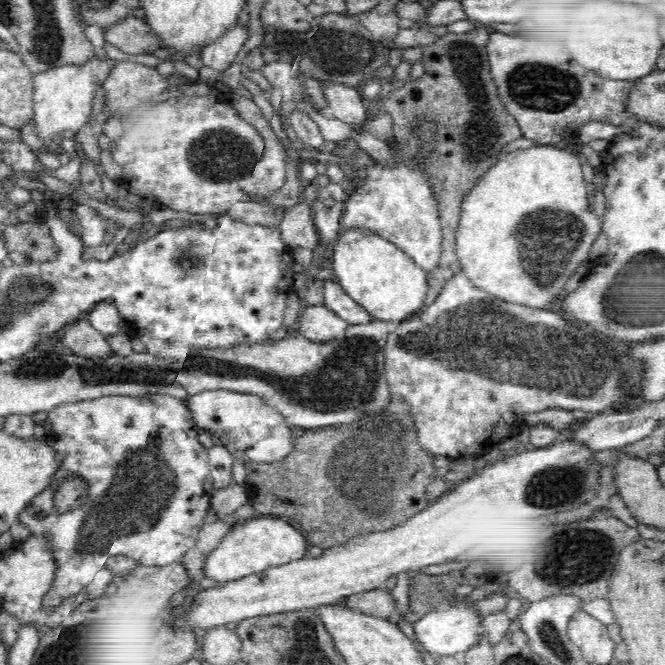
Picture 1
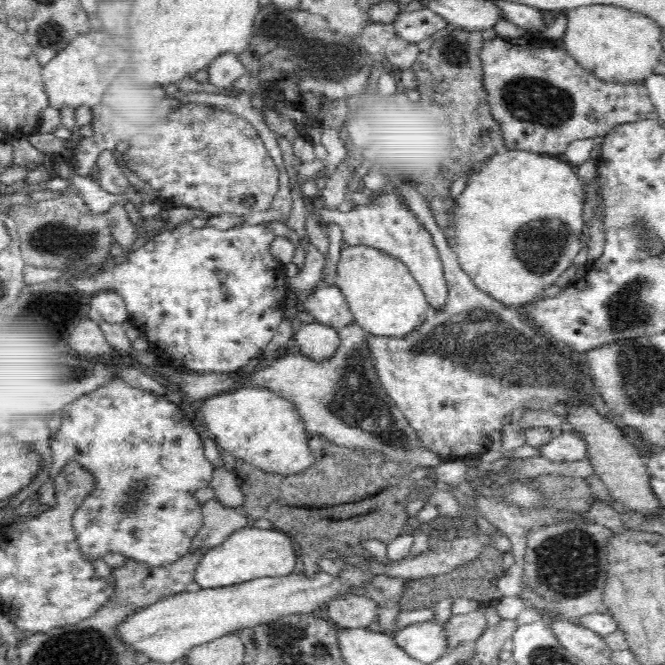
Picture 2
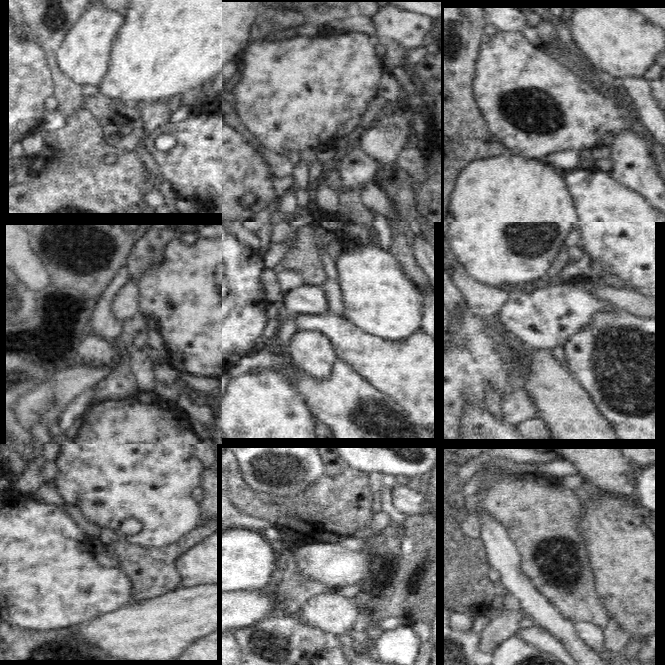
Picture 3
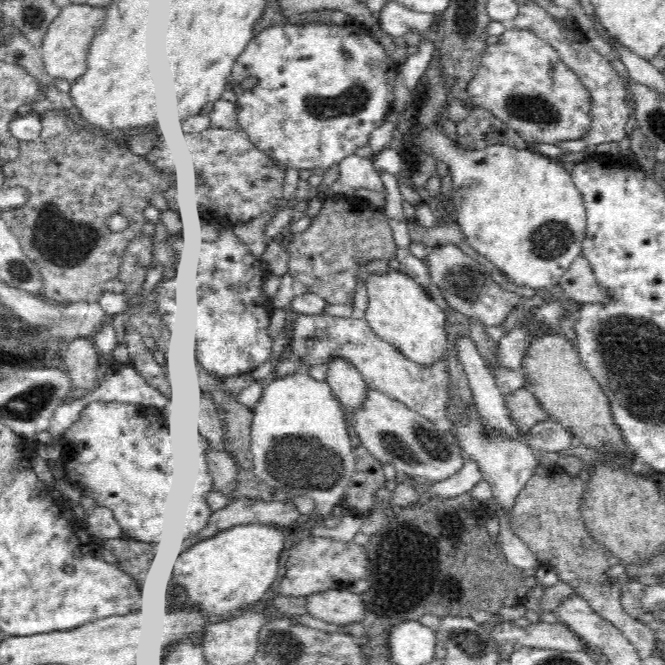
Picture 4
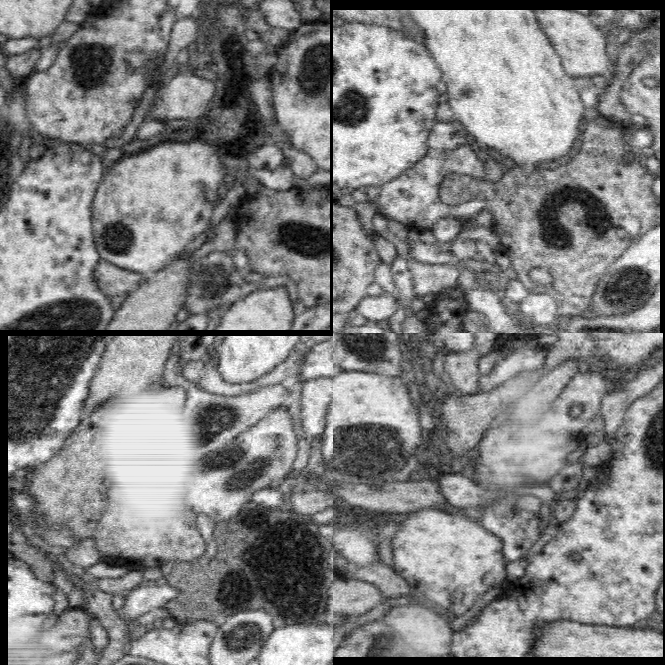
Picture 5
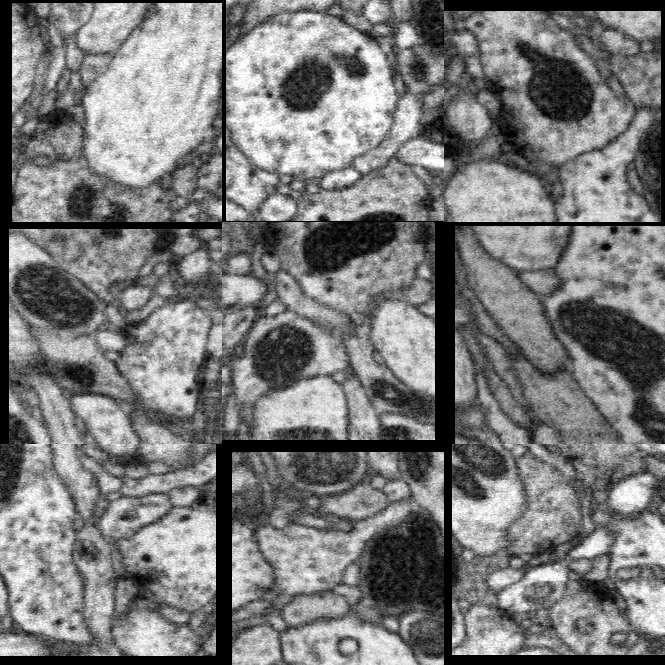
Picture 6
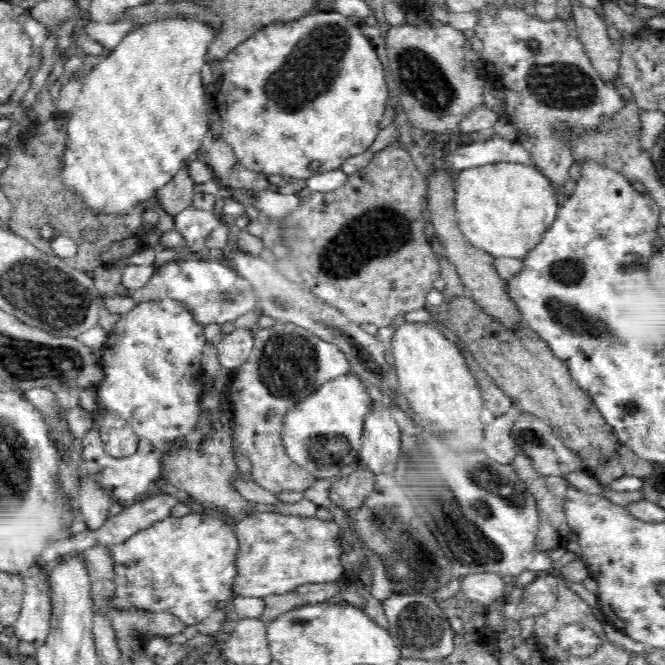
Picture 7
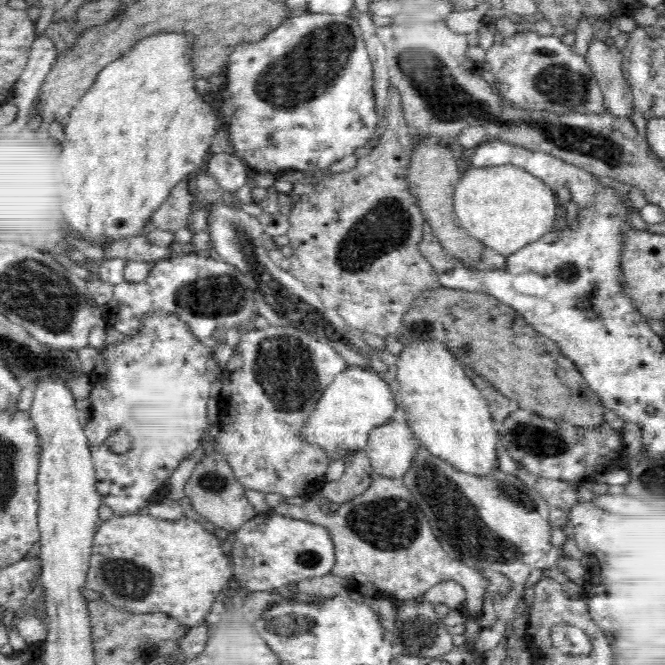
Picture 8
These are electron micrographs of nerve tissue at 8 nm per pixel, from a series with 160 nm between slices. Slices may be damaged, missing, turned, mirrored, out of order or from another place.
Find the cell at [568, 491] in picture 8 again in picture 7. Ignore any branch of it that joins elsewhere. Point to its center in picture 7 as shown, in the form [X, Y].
[551, 492]

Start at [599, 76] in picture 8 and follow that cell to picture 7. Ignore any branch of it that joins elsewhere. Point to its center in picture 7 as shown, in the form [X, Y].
[605, 53]

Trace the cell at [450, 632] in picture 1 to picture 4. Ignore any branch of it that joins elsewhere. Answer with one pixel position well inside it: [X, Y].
[411, 644]

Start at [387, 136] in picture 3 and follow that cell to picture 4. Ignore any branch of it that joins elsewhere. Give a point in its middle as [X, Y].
[520, 209]

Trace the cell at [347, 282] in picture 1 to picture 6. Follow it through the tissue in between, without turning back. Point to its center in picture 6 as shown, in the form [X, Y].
[413, 345]

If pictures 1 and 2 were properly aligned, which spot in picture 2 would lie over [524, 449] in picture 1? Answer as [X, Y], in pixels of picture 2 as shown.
[521, 456]

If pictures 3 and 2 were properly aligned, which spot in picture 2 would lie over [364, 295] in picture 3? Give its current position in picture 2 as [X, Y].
[373, 301]

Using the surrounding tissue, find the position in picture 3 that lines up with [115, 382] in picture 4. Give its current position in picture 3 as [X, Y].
[131, 385]

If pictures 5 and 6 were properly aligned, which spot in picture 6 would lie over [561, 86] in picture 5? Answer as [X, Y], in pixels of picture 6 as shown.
[110, 78]

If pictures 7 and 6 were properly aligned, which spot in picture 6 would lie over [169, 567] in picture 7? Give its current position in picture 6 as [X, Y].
[163, 557]

